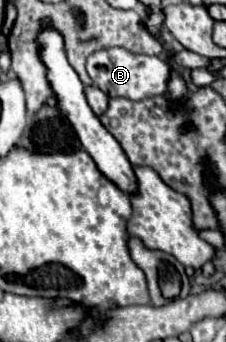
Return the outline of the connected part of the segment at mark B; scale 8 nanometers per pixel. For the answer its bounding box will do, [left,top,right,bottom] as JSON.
[87,48,171,100]

